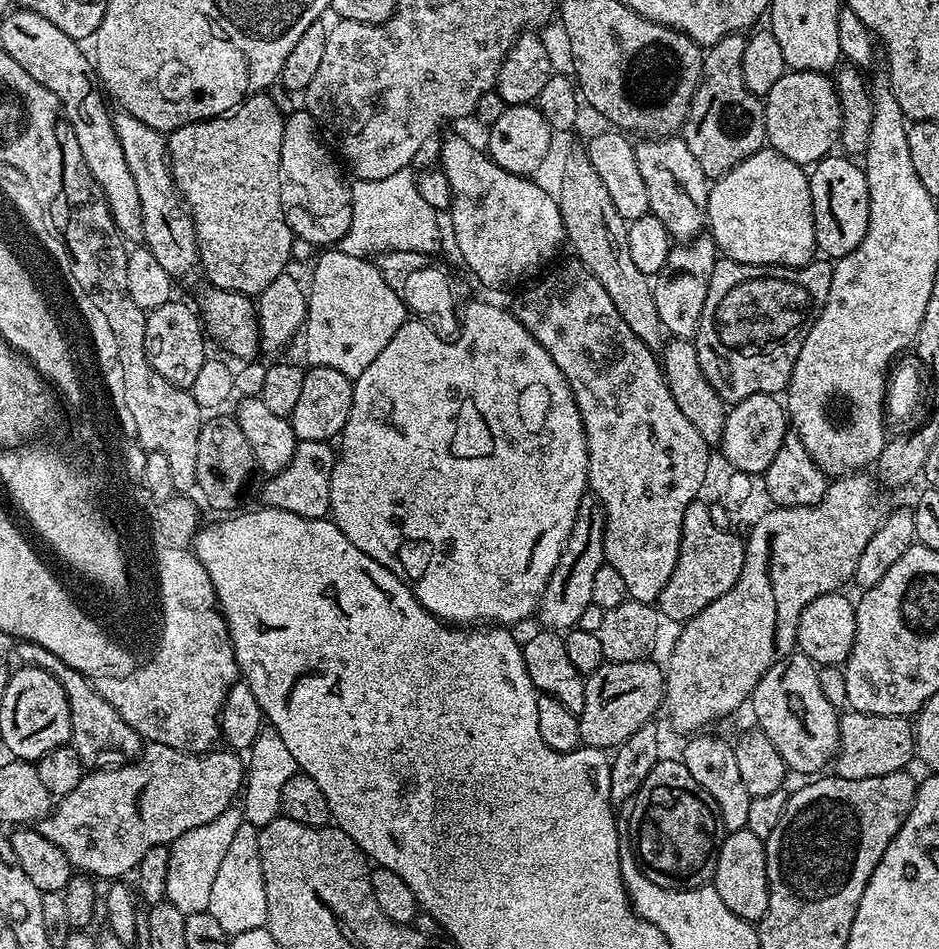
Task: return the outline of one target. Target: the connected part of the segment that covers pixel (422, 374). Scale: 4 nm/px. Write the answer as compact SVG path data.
M472 304L465 312L463 309L462 327L455 337L456 344L451 344L453 342L451 339L441 336L419 319L412 318L405 322L396 331L394 338L390 338L390 342L386 342L386 350L382 350L382 354L378 354L378 358L374 358L374 362L370 362L370 366L366 366L366 370L362 370L362 374L355 377L352 386L350 418L346 418L346 426L338 437L336 461L334 470L330 474L330 506L328 510L330 519L338 526L338 530L342 530L342 534L346 534L346 538L350 538L350 542L354 542L354 546L358 546L358 550L362 550L362 554L374 558L374 562L386 566L386 570L390 570L390 574L394 574L400 581L407 584L414 594L414 598L418 598L418 602L422 602L422 606L429 614L437 616L439 620L453 626L513 626L512 624L522 623L531 612L533 615L539 609L540 599L546 590L546 582L550 582L550 574L554 574L554 566L558 566L558 558L566 546L566 538L570 538L570 530L576 521L578 506L588 492L588 447L582 418L578 414L578 406L574 402L574 394L570 390L562 370L558 370L558 366L554 366L554 358L550 358L550 354L546 354L546 350L534 338L534 334L530 334L530 330L526 330L526 326L522 326L522 322L518 322L515 314L507 307L504 308L499 308L496 304Z

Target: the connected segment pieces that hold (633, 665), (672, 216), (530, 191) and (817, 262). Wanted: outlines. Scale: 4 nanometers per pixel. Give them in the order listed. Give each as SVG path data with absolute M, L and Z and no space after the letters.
M651 659L634 662L605 662L584 681L584 701L578 714L580 738L587 747L615 750L639 727L653 722L656 711L661 711L666 700L666 672L651 664Z
M679 135L663 138L644 138L635 145L638 170L646 181L646 195L650 198L649 213L664 223L668 235L676 242L687 242L706 228L709 177L698 166L690 146Z
M448 136L440 148L439 167L446 174L452 191L452 236L465 264L484 286L504 288L510 286L540 269L554 257L564 244L566 235L560 205L557 197L546 189L539 188L535 179L516 176L513 172L502 170L492 161L492 157L480 152L464 136Z
M824 258L813 259L812 263L800 268L717 259L714 274L710 278L710 290L706 290L706 302L702 306L702 318L698 322L694 343L698 366L702 366L706 382L710 382L714 390L718 390L725 404L737 404L740 400L750 398L750 394L780 394L787 389L798 350L802 350L806 334L826 306L831 277L832 264Z

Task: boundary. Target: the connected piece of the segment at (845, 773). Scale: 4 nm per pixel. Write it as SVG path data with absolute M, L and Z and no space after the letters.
M848 710L840 716L840 746L836 749L834 757L834 772L835 775L851 780L903 772L909 767L908 763L913 763L915 751L916 733L913 721L909 717L875 716L874 714L862 714Z

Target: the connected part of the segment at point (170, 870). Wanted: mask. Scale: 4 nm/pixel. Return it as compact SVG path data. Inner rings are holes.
M231 808L212 822L187 831L169 847L166 858L165 897L170 904L177 906L185 915L207 911L219 863L238 832L238 826L243 823L241 811Z

